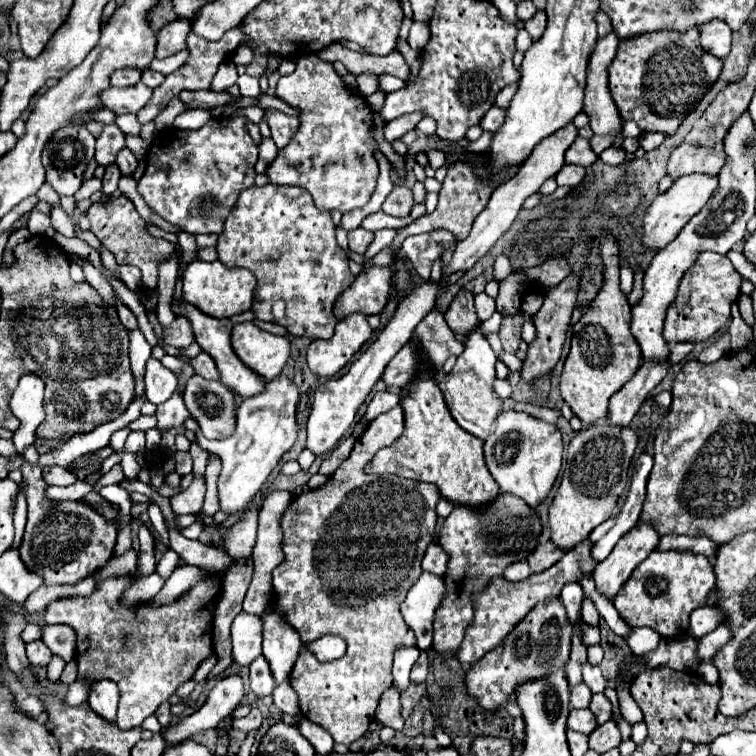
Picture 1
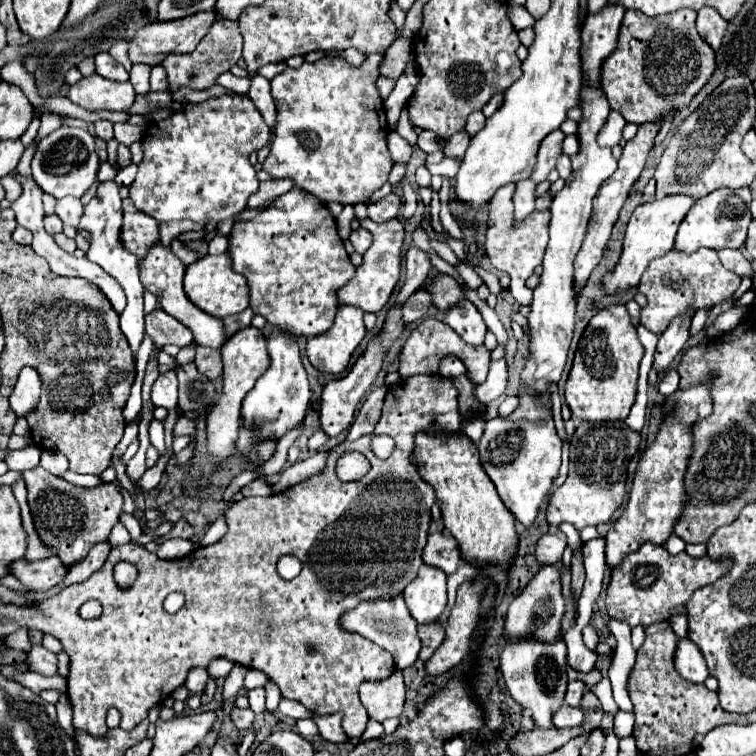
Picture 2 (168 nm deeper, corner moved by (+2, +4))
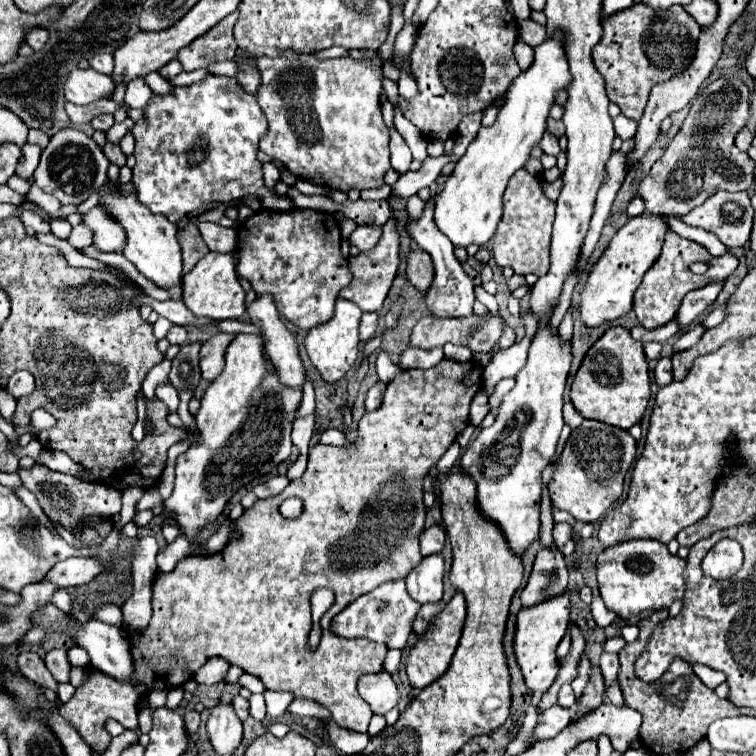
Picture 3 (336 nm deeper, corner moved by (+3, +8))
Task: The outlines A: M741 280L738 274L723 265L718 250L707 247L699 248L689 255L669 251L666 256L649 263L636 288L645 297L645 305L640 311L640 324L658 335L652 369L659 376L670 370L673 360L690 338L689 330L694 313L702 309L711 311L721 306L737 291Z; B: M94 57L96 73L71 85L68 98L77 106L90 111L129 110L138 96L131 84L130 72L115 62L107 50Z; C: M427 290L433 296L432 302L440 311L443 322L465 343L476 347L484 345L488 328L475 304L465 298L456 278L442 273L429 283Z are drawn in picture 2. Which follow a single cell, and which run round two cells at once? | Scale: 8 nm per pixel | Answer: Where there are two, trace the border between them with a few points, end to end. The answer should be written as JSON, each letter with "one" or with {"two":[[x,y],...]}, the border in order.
{"A":{"two":[[693,313],[690,311],[681,312],[658,335]]},"B":{"two":[[95,73],[99,73],[109,79],[129,81]]},"C":{"two":[[466,299],[456,302],[441,315]]}}

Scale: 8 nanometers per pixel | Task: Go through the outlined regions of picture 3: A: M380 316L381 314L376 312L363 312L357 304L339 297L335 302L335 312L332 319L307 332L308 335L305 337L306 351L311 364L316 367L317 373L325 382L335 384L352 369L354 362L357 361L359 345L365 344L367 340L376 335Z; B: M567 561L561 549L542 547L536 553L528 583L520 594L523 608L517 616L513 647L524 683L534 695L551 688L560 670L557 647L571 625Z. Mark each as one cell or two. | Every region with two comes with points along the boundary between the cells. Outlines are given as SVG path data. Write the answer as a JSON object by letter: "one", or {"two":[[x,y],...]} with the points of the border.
{"A":{"two":[[363,312],[358,324],[358,341],[360,343]]},"B":{"two":[[566,591],[548,599],[543,599],[533,605],[523,607]]}}

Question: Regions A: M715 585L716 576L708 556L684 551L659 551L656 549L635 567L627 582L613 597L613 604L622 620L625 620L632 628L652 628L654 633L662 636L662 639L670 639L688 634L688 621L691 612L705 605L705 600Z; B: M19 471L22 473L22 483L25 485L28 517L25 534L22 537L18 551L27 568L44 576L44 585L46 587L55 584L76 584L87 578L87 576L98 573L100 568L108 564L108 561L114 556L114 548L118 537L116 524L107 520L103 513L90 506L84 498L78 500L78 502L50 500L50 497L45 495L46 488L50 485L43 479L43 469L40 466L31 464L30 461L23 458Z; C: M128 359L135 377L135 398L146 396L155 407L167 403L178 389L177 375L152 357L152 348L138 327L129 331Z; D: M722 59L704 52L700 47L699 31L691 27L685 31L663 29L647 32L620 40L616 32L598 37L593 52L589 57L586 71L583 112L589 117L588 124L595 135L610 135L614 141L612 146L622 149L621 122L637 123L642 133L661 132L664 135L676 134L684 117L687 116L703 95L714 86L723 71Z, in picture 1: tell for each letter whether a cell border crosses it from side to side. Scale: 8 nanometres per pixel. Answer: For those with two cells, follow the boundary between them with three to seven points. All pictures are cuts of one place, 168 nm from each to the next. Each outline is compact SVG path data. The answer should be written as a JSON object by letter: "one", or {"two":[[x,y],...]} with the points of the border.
{"A":"one","B":"one","C":{"two":[[152,357],[146,362],[145,367],[145,395]]},"D":{"two":[[620,40],[615,55],[607,69],[607,83],[610,96],[622,120]]}}

